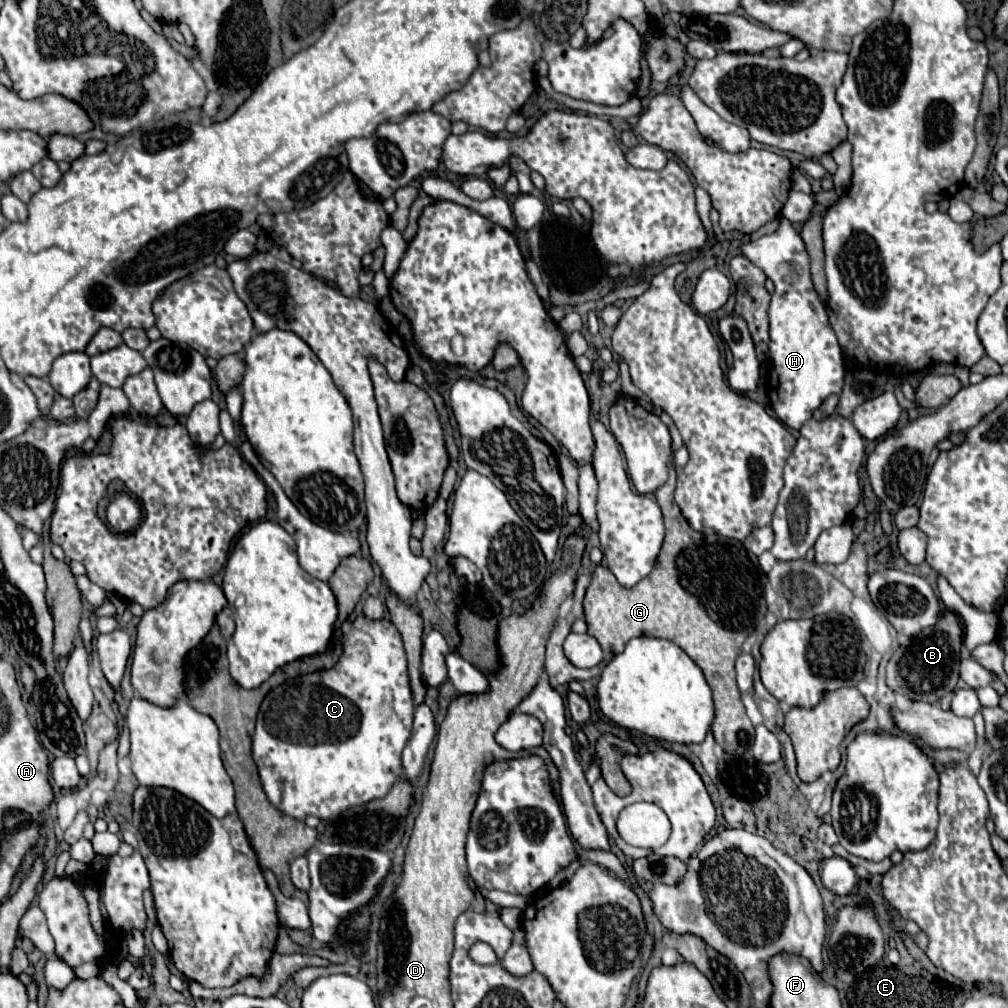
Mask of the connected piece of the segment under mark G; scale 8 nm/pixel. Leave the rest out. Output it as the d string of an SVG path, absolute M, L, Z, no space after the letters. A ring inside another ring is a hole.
M670 470L668 482L654 494L666 524L666 538L664 546L660 550L658 562L654 570L640 580L634 588L624 588L618 584L614 574L608 568L596 568L592 574L592 582L586 590L584 598L584 612L586 612L586 624L588 634L594 636L604 652L620 654L628 640L636 636L654 636L654 638L666 638L676 642L704 672L712 694L714 694L714 706L716 716L712 722L712 734L716 742L728 752L728 754L742 754L746 752L754 742L754 726L750 718L746 716L746 708L740 698L740 690L736 686L736 670L734 662L740 654L742 642L746 640L750 626L754 622L756 612L766 612L764 604L764 590L762 590L762 572L758 566L756 556L748 556L742 542L724 538L724 536L704 536L690 528L686 518L682 516L678 504L674 502L674 486L676 486L676 472ZM740 732L746 736L740 738Z

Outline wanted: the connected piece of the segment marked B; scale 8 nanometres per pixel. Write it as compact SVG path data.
M946 610L936 626L920 632L910 640L910 644L900 646L888 662L886 684L896 694L920 702L938 702L948 692L956 688L958 668L960 668L960 646L962 646L962 626L954 612Z

